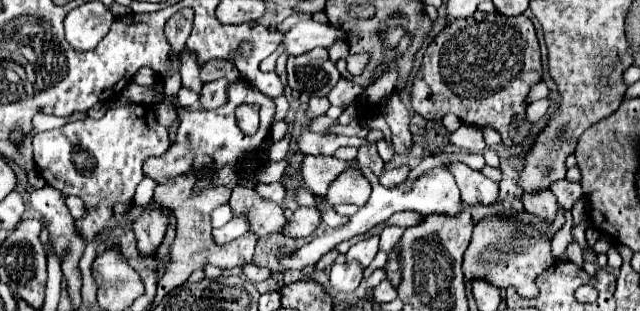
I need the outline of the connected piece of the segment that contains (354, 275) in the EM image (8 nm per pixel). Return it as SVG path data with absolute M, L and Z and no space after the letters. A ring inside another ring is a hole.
M344 261L344 263L332 265L330 283L334 289L352 293L360 285L362 277L364 277L364 267L358 261Z

